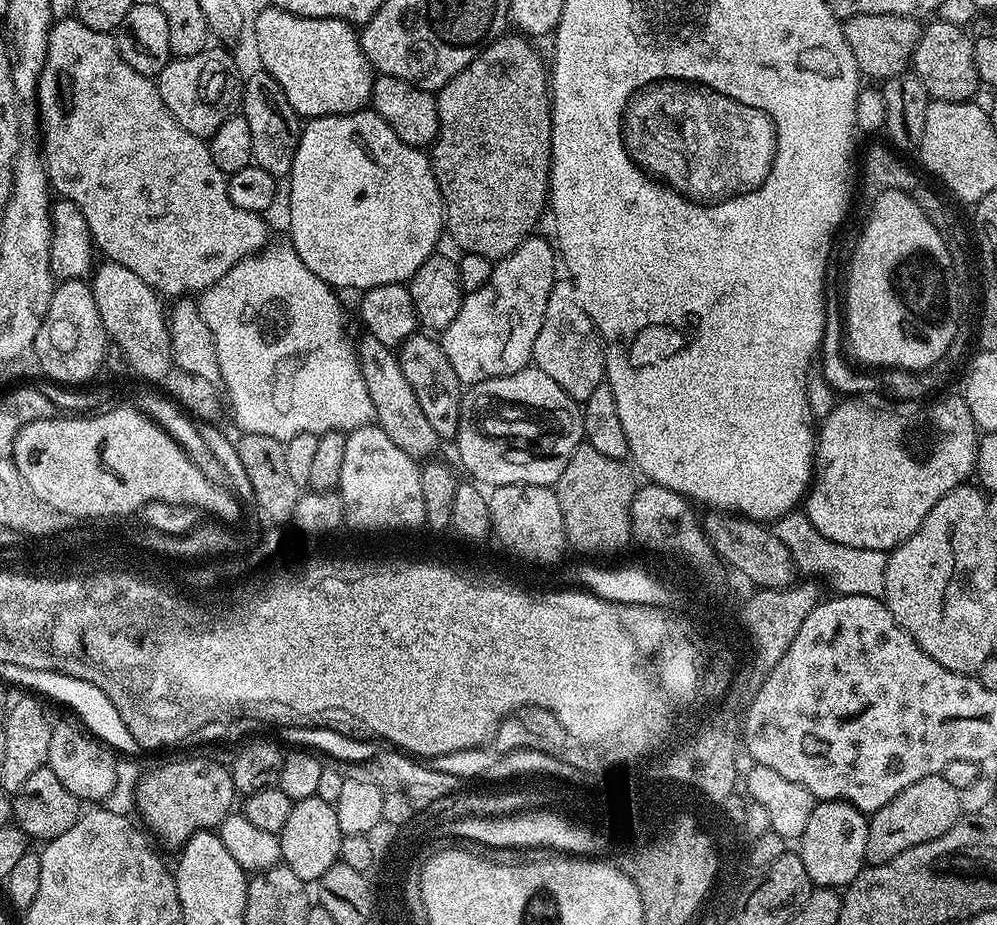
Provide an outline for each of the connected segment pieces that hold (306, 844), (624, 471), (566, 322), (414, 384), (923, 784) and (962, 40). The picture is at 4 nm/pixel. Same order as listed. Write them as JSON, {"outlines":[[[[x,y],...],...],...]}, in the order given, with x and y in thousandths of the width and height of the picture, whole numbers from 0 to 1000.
{"outlines":[[[[318,859],[294,868],[291,884],[287,884],[287,893],[279,903],[284,933],[306,954],[319,954],[342,929],[346,903],[341,897],[339,880],[334,870]]],[[[583,478],[576,486],[568,508],[556,524],[560,547],[564,547],[564,564],[568,569],[569,591],[582,597],[618,597],[634,584],[632,547],[640,526],[630,511],[631,503],[600,491],[596,482]]],[[[558,307],[552,314],[544,357],[536,370],[534,394],[552,404],[552,409],[556,409],[556,413],[560,413],[560,417],[564,417],[574,432],[585,435],[596,426],[600,416],[607,414],[607,375],[593,344],[583,332],[582,323],[576,322],[577,316],[575,307],[568,311],[561,311]]],[[[418,361],[400,373],[399,388],[403,404],[407,404],[407,413],[411,413],[411,422],[415,422],[415,430],[419,430],[419,439],[423,439],[431,461],[435,461],[442,477],[453,478],[457,474],[457,458],[461,455],[463,416],[459,404],[455,404],[455,396],[451,396],[451,387],[447,387],[440,366],[433,361],[425,362],[429,363]]],[[[947,838],[921,841],[921,845],[916,845],[909,850],[909,854],[897,858],[889,871],[874,879],[868,931],[871,934],[893,932],[893,928],[901,928],[901,923],[905,923],[905,919],[913,919],[913,915],[925,915],[925,910],[945,906],[945,902],[956,895],[964,882],[963,854],[949,845]]],[[[940,21],[939,26],[928,29],[915,59],[914,77],[929,93],[935,108],[971,110],[976,107],[979,95],[984,94],[981,76],[977,71],[976,40],[970,39],[954,21]]]]}

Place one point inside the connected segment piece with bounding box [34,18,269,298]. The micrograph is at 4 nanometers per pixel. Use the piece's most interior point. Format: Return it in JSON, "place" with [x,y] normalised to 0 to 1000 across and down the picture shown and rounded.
{"place":[153,216]}

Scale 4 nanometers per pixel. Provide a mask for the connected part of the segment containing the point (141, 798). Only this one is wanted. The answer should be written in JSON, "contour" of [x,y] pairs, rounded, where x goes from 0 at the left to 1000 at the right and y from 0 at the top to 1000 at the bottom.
{"contour":[[[201,817],[164,826],[153,835],[145,834],[135,854],[134,869],[144,881],[143,890],[157,909],[170,912],[174,919],[184,917],[197,899],[220,896],[221,890],[234,877],[233,868],[239,864],[232,834],[226,827],[224,830],[221,826],[212,826]]]}

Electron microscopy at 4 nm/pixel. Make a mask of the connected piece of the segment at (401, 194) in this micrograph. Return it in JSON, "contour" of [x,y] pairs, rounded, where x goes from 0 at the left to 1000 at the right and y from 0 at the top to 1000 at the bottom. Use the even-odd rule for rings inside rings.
{"contour":[[[375,119],[348,121],[346,125],[319,125],[310,129],[301,144],[301,152],[295,166],[295,179],[291,187],[292,195],[293,200],[289,203],[289,251],[293,254],[291,267],[299,275],[299,279],[303,279],[303,283],[311,293],[332,307],[334,312],[364,314],[384,307],[405,307],[412,303],[419,288],[423,288],[423,283],[427,283],[430,277],[438,271],[437,263],[441,259],[441,251],[443,255],[446,250],[447,239],[445,215],[441,213],[441,202],[433,187],[433,174],[422,161],[403,154],[403,149],[399,149],[399,145],[395,145],[393,137]]]}

